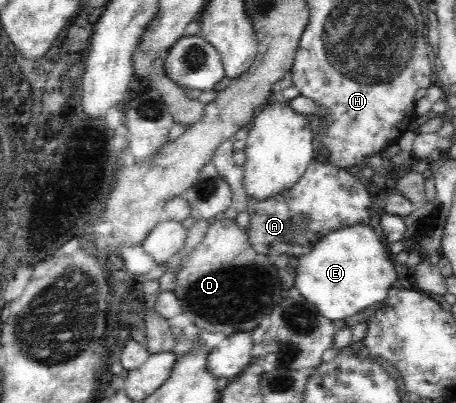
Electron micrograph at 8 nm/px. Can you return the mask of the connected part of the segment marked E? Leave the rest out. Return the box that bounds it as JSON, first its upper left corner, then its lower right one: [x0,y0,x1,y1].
[294,225,397,320]

